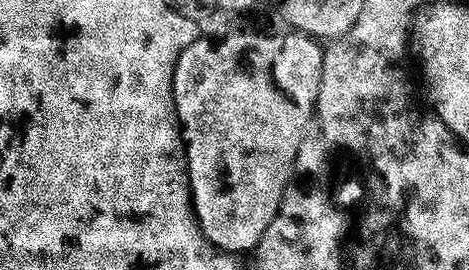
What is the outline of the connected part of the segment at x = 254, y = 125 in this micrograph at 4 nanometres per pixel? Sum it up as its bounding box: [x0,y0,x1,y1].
[174,30,323,254]

